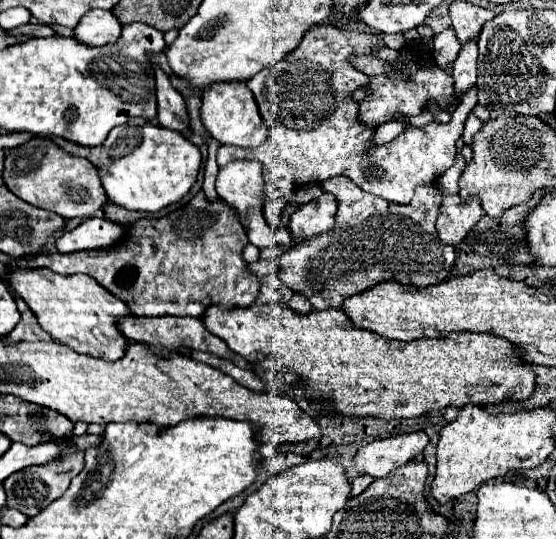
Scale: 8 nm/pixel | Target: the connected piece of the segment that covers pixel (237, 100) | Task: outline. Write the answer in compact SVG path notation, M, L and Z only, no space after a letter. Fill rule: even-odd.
M222 82L212 84L208 90L202 92L202 110L200 110L202 122L210 136L226 146L238 146L238 148L256 148L262 140L266 140L268 126L264 118L258 112L258 106L254 102L252 92L248 90L246 82Z

